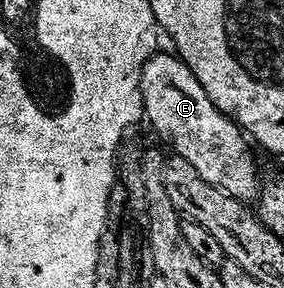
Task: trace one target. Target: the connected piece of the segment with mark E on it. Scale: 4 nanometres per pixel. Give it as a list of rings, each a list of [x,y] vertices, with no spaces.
[[[155,52],[142,69],[145,121],[150,121],[151,128],[174,149],[171,151],[177,157],[188,160],[188,164],[200,172],[205,182],[233,198],[253,199],[260,190],[260,177],[247,135],[241,126],[237,126],[231,118],[218,111],[212,100],[208,100],[208,92],[200,88],[200,80],[192,76],[177,53],[162,53]]]

